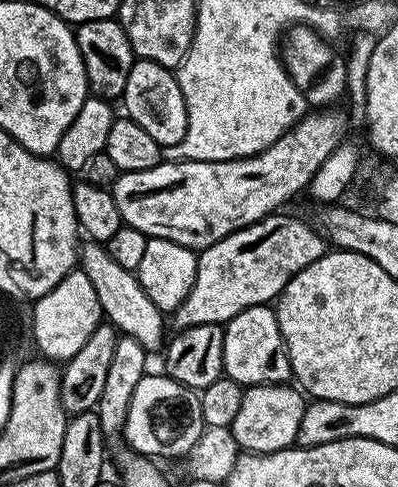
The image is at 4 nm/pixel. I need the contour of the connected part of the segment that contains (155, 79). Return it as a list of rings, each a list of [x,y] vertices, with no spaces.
[[[137,59],[131,73],[127,73],[124,103],[124,114],[139,125],[143,125],[143,129],[147,129],[150,137],[155,137],[155,141],[162,149],[183,141],[189,128],[187,105],[183,101],[183,93],[177,84],[176,74],[170,68],[155,61]]]

